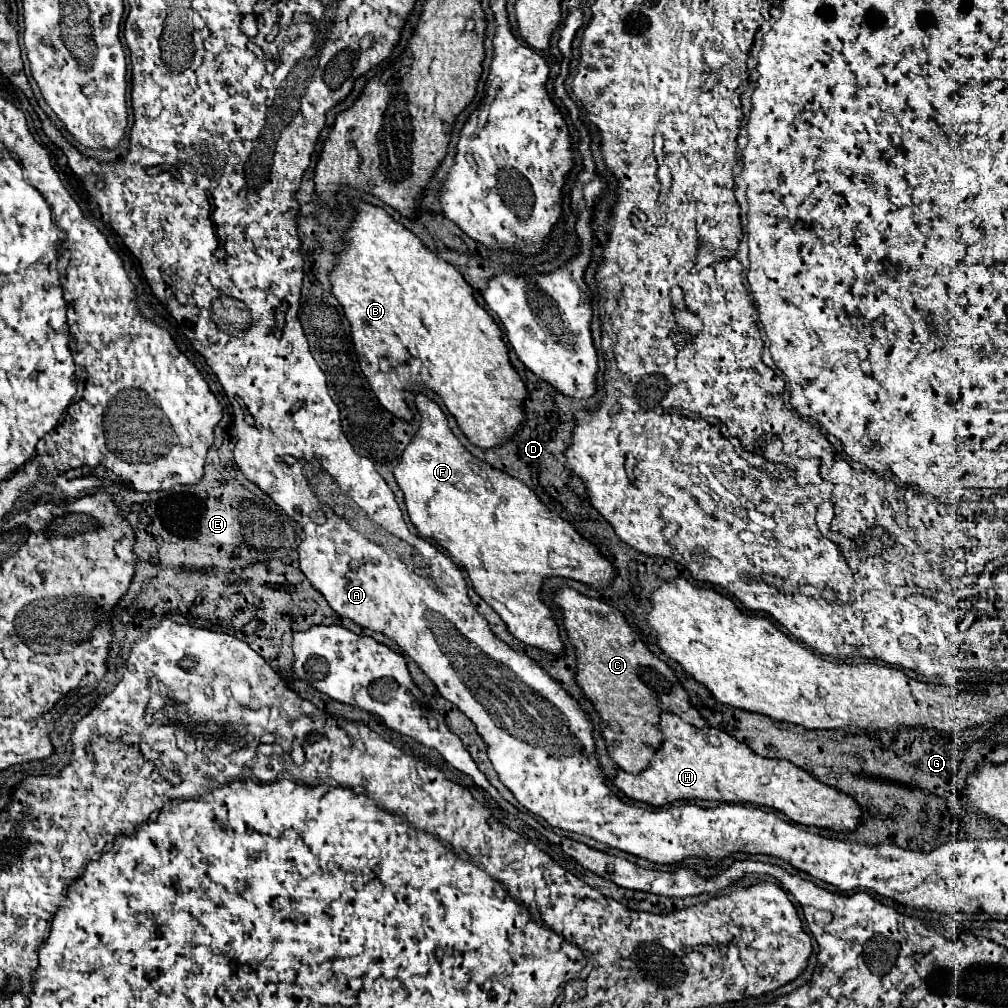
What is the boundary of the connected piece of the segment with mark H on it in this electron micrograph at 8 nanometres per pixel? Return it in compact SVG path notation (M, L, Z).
M674 713L660 715L660 729L662 745L656 749L646 769L640 773L616 769L614 785L632 801L642 801L652 807L662 807L678 799L756 803L780 811L796 823L834 831L852 831L860 823L860 807L852 797L820 783L790 761L760 757L728 733L714 727L698 729Z

